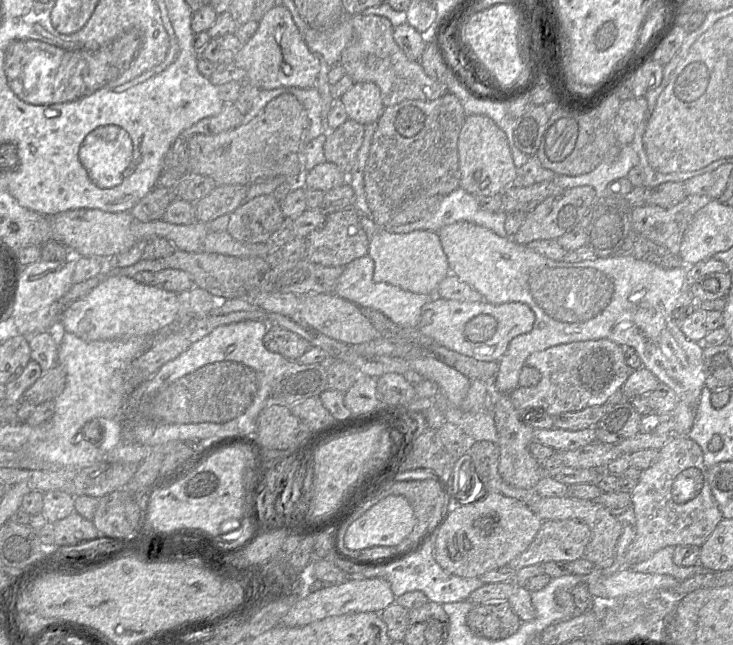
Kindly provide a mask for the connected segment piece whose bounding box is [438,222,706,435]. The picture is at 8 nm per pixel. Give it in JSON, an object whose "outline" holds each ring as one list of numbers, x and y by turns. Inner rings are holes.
{"outline":[[456,222,447,226,444,226,438,231,438,235,442,244,443,251,447,257,450,272,455,274,460,280,469,284,475,290,477,290,483,299,491,304,503,304,506,302,521,302,527,304,535,314,535,322,533,328,524,334,516,336,510,342,506,352,498,361,499,369,495,375,495,386,501,394,509,394,519,385,519,375,526,363,526,359,534,352,543,351,549,347,567,344,572,342,608,339,621,346,629,346,636,350,642,361,642,366,651,371,656,378,661,382,672,388,679,397,678,406,671,412,671,419,674,420,676,425,676,435,687,435,693,426,696,406,701,395,701,391,705,386,706,375,704,367,703,357,703,344,702,342,695,342,689,340,685,334,681,331,680,326,673,319,673,309,676,301,686,285,686,273,688,266,681,266,673,269,665,269,654,263,635,259,630,256,608,256,605,258,596,258,594,260,584,260,580,262,564,262,555,261,549,259,527,247,527,245,521,245,513,240,512,237,501,237,495,234,493,231,470,222]]}

